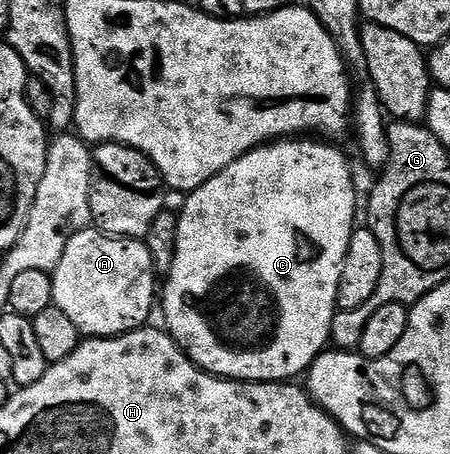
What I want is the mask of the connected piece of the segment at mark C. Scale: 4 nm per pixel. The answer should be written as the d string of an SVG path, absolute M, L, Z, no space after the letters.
M292 136L286 140L276 140L259 146L256 150L249 151L248 154L243 154L233 164L229 164L221 172L217 172L205 184L201 184L195 190L190 191L187 196L185 208L180 212L179 223L177 224L177 248L173 256L173 264L171 270L166 274L164 284L161 286L161 310L163 306L163 318L165 329L170 334L171 339L179 345L179 347L190 356L192 362L196 362L203 370L207 370L210 374L215 374L218 378L224 380L234 380L236 382L286 382L295 380L304 372L311 369L311 365L315 359L323 353L325 347L331 341L331 325L333 324L333 316L336 312L335 301L337 300L337 284L341 280L341 268L345 264L345 252L349 252L349 240L351 233L356 230L357 222L355 222L355 205L360 205L361 198L355 195L355 178L351 175L351 166L347 163L347 158L338 150L338 145L332 144L327 140L316 140L311 136Z

